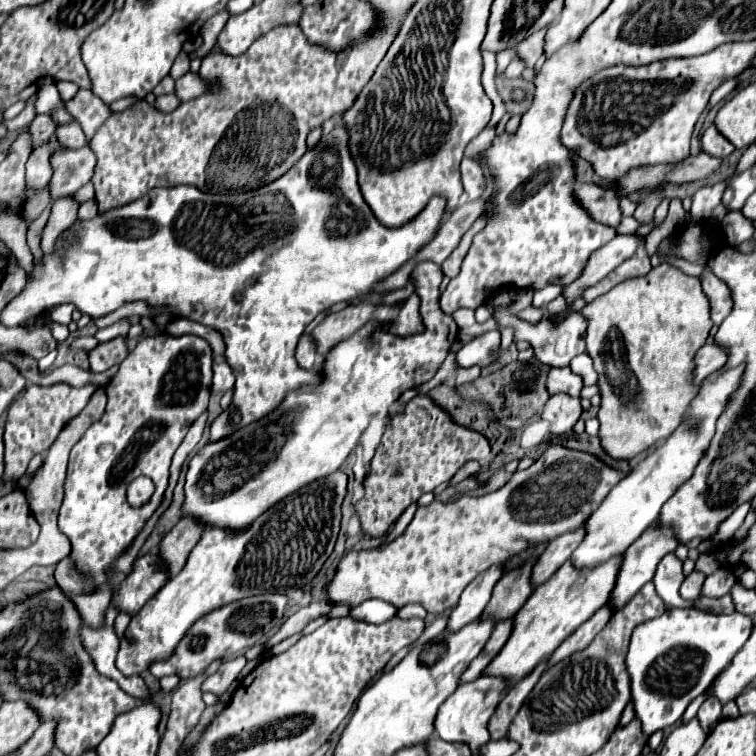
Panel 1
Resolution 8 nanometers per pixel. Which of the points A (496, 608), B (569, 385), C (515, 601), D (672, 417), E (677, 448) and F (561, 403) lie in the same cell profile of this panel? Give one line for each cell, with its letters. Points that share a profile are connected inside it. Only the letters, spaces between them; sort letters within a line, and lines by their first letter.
A C
B
D
E
F

